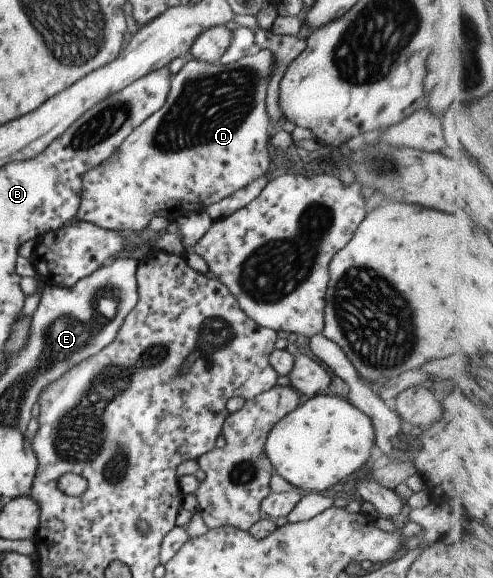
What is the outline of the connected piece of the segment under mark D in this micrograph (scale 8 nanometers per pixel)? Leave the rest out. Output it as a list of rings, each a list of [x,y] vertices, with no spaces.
[[[254,49],[251,53],[243,56],[241,59],[232,64],[216,64],[203,60],[191,58],[187,60],[182,69],[172,76],[171,87],[166,99],[160,110],[157,110],[151,117],[148,117],[138,128],[135,128],[117,149],[117,153],[113,153],[113,157],[109,157],[107,161],[103,161],[99,167],[90,169],[82,177],[81,203],[77,215],[67,221],[62,226],[69,227],[75,221],[85,221],[85,223],[93,223],[97,227],[103,227],[107,231],[119,231],[119,233],[128,233],[130,236],[142,235],[148,232],[148,225],[154,217],[166,217],[173,219],[189,213],[189,211],[201,211],[213,203],[221,201],[229,197],[235,190],[249,185],[249,181],[255,181],[257,177],[267,175],[273,157],[267,150],[267,143],[271,135],[271,124],[265,110],[265,99],[267,97],[267,87],[271,81],[271,65],[275,63],[275,56],[269,49]]]

